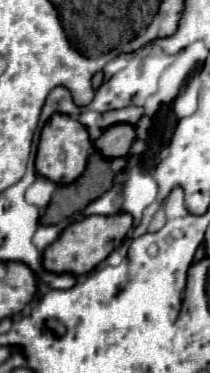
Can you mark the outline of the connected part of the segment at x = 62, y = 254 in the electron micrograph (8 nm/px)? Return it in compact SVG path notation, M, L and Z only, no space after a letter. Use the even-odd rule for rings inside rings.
M120 212L112 216L86 216L80 222L70 224L56 242L52 242L44 250L44 268L54 274L74 274L74 276L84 276L92 272L96 266L100 266L108 254L122 244L130 228L134 226L134 220L130 214Z

